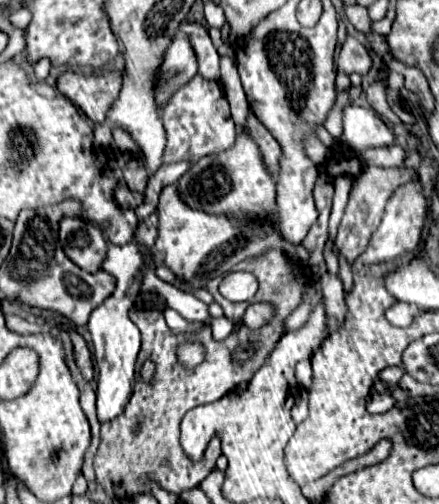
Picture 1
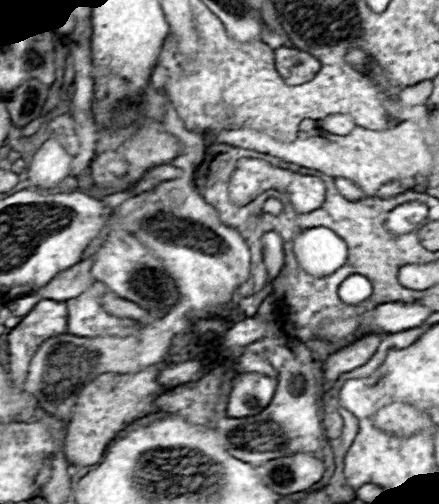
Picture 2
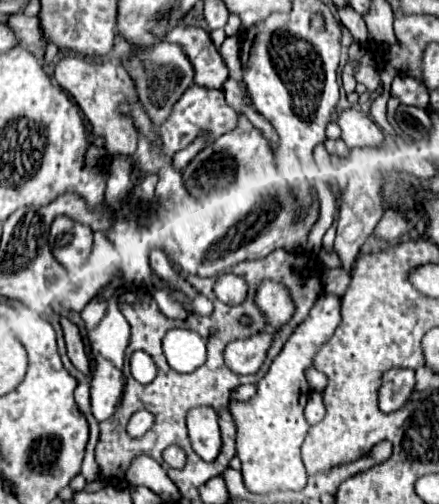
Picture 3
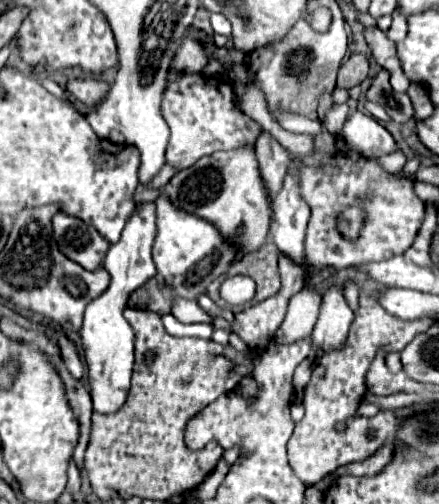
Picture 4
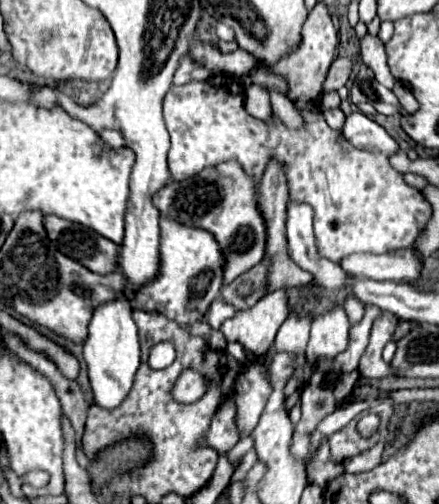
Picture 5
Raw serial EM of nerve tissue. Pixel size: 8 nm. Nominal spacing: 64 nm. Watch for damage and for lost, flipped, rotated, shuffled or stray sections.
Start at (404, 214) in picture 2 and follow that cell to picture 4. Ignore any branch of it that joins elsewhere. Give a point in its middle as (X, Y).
(263, 430)

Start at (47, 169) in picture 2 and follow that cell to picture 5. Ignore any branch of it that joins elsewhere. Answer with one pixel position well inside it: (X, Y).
(364, 132)

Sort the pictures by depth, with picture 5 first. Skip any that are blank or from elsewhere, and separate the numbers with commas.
5, 4, 1, 3, 2

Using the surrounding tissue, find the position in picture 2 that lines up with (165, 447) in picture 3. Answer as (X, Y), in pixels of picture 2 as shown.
(429, 250)

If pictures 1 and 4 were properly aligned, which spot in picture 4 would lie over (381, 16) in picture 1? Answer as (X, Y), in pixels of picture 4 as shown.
(388, 25)

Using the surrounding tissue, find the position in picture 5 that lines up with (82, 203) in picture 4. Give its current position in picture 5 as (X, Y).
(80, 204)

